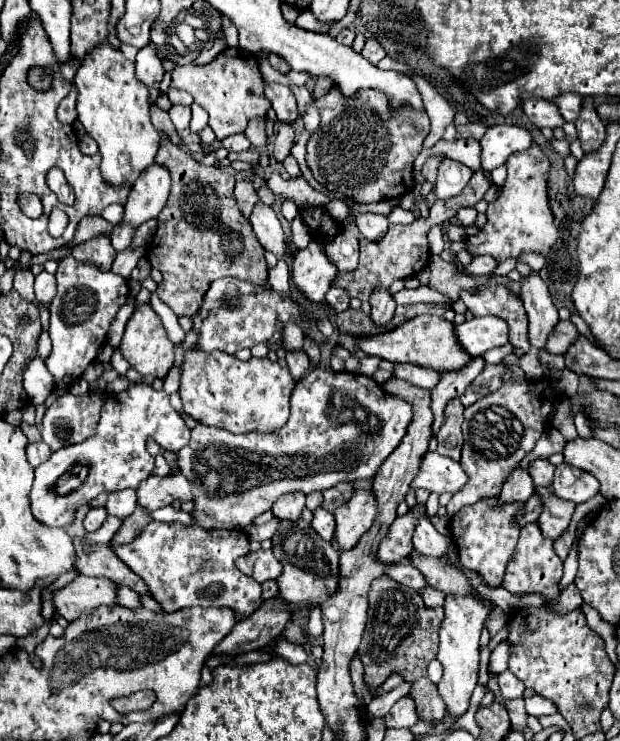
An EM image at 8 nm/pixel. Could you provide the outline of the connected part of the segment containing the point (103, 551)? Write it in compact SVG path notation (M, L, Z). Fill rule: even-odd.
M83 505L77 511L77 529L65 529L73 537L77 549L77 569L81 569L83 575L107 577L111 581L117 581L117 585L127 585L139 595L151 597L145 581L141 581L141 577L137 577L127 565L123 565L119 557L113 557L109 545L81 545L81 523L89 509L89 505Z

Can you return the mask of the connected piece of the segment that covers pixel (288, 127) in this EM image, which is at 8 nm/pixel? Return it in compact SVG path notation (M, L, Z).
M279 123L279 129L277 129L277 135L275 135L275 143L273 143L273 157L278 162L283 161L291 147L295 143L295 129L291 123Z

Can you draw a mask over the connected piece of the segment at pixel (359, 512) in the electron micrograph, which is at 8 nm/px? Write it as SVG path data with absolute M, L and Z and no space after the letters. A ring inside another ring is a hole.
M357 489L351 499L335 509L337 521L337 547L351 549L357 545L359 537L373 525L377 515L377 497L373 489Z

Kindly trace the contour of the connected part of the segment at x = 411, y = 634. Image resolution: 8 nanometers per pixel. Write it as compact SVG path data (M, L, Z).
M377 577L369 591L369 621L359 645L359 655L365 665L365 683L369 691L379 687L397 669L405 681L413 683L411 697L417 701L419 719L441 721L445 705L437 693L437 685L427 675L427 665L437 657L437 633L443 621L443 609L431 609L423 603L417 591L407 589L391 577Z

